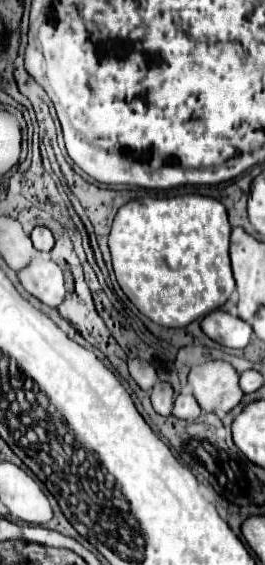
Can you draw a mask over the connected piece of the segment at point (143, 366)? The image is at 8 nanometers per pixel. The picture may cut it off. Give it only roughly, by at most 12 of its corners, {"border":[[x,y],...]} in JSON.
{"border":[[143,359],[129,361],[129,375],[143,389],[151,391],[157,373]]}

